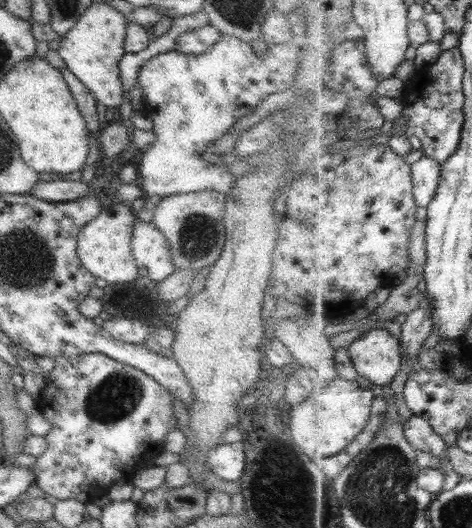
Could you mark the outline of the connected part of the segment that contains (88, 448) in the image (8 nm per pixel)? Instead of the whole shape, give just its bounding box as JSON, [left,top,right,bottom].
[31,353,180,503]

